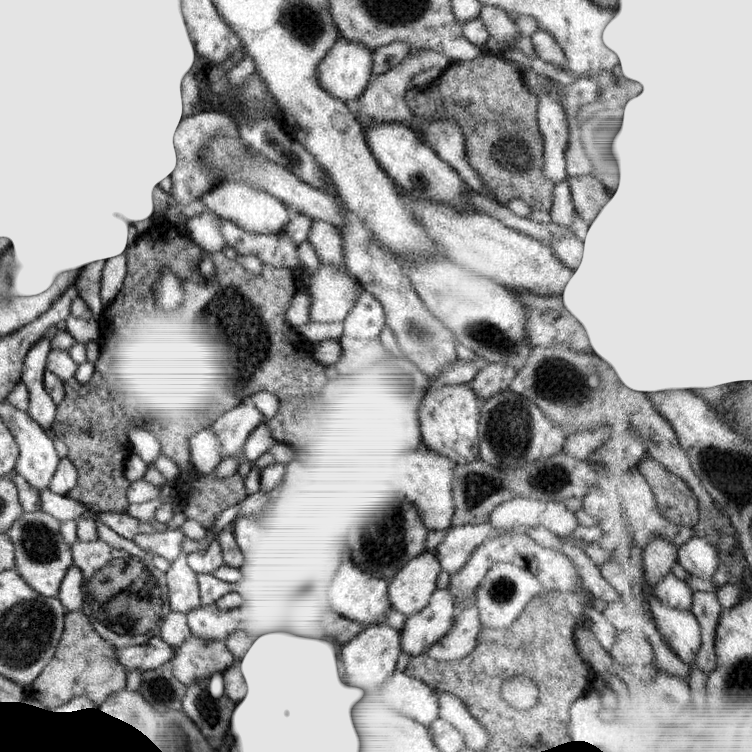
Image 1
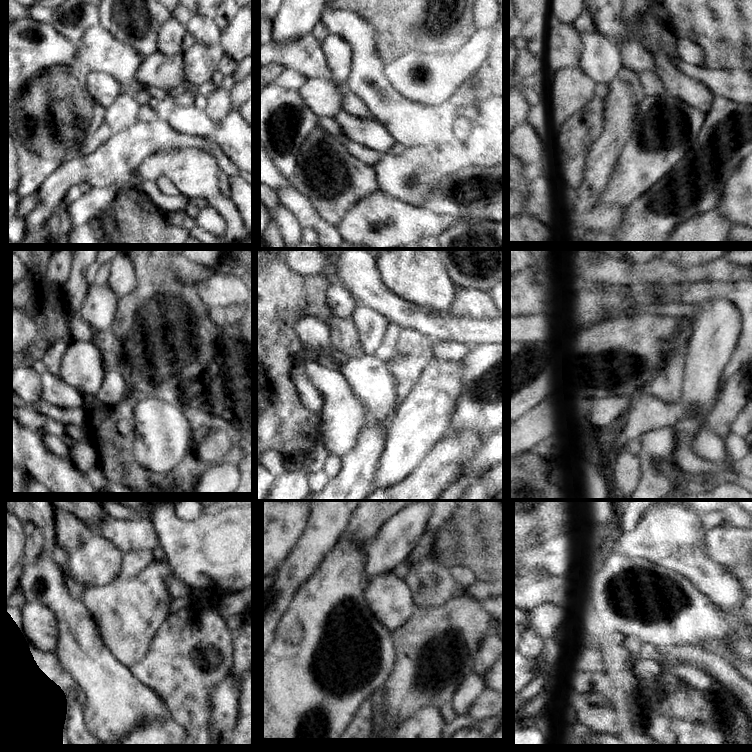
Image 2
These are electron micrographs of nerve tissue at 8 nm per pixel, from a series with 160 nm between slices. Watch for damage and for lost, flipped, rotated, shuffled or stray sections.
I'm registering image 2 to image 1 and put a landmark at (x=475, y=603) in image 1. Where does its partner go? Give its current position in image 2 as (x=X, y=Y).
(x=393, y=64)

